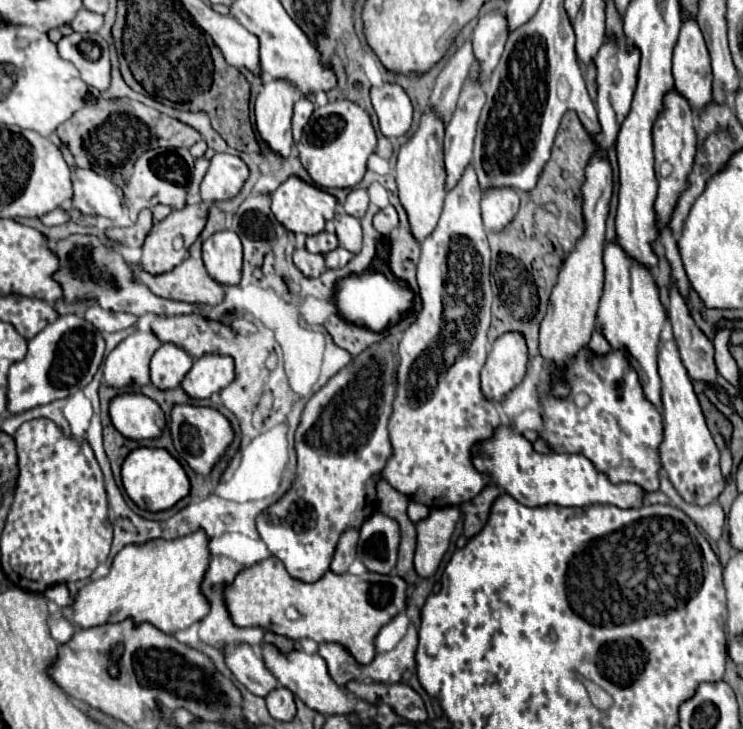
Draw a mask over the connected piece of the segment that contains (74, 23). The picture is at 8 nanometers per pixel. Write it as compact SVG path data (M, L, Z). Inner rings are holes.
M80 9L76 13L76 17L70 21L72 31L80 31L80 33L96 33L102 27L102 15L92 13L88 9Z

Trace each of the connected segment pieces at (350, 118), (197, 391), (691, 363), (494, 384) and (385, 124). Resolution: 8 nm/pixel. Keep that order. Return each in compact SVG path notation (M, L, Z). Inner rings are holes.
M330 101L324 107L314 109L296 147L304 169L316 185L346 189L362 181L366 159L376 149L376 133L370 117L360 105L352 101Z
M206 353L194 361L192 369L186 373L182 387L194 399L206 399L218 393L234 379L234 359L228 355Z
M670 283L670 309L668 317L674 329L674 339L680 349L680 357L684 367L688 369L694 381L702 381L709 385L716 381L716 365L714 365L714 345L712 341L696 327L686 299L680 295L676 283Z
M518 331L500 335L488 353L482 369L482 391L488 399L500 401L524 377L528 363L526 339Z
M384 83L382 87L372 87L370 99L372 99L372 107L376 111L382 135L402 137L410 129L410 125L412 125L412 103L410 103L406 91L398 83Z

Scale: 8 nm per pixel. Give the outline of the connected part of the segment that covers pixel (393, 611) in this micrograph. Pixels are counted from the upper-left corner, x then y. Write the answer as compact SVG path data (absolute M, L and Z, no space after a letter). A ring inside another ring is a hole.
M268 557L268 559L260 561L260 563L256 563L254 567L244 569L242 573L238 573L234 583L226 587L224 597L226 597L228 611L232 615L232 621L238 627L258 625L258 627L264 627L264 629L274 631L278 635L286 635L286 637L290 637L294 641L308 637L308 639L314 639L318 643L324 643L324 641L342 643L356 657L358 663L366 665L376 655L374 637L378 635L380 627L384 627L394 615L398 615L406 607L406 591L408 591L408 583L402 577L398 577L398 575L380 575L380 573L372 573L372 571L366 571L362 575L350 575L350 573L336 575L336 573L328 571L318 581L304 583L300 579L294 579L286 571L284 563L278 557ZM288 607L298 609L300 617L294 619L294 621L288 619L286 617Z

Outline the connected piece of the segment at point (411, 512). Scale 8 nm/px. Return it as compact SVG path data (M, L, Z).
M411 500L407 508L407 515L412 523L418 523L430 515L430 509L426 505Z

